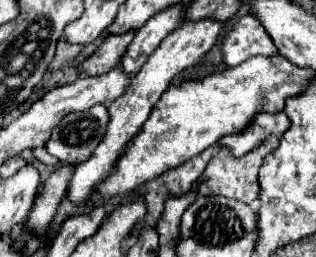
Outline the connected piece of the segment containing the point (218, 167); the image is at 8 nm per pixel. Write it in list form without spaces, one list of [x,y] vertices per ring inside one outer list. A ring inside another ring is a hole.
[[[266,136],[264,142],[260,142],[260,146],[256,146],[254,150],[250,150],[248,154],[234,158],[232,154],[228,154],[228,150],[220,150],[208,164],[206,172],[204,172],[204,182],[200,182],[198,194],[220,194],[226,198],[234,198],[246,204],[252,204],[258,196],[260,196],[260,184],[258,184],[258,170],[264,162],[264,158],[276,150],[278,146],[278,138],[276,136]]]

